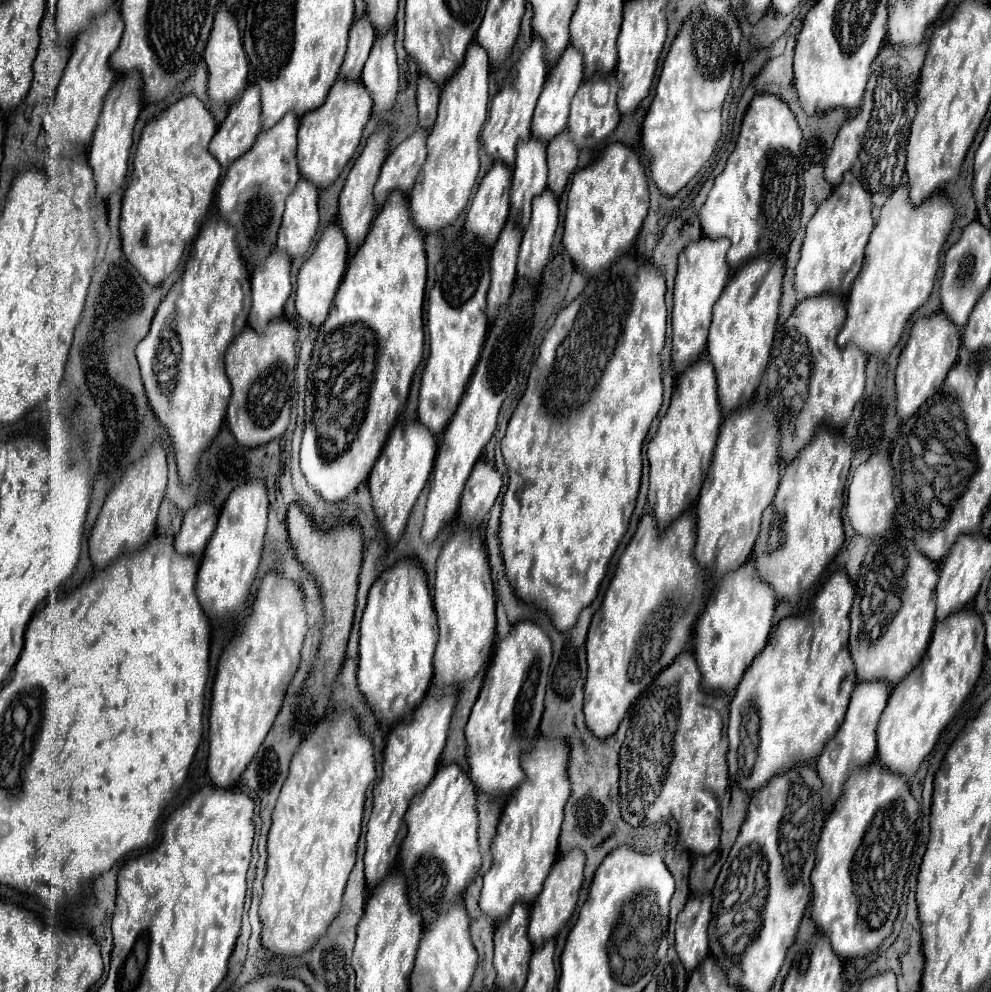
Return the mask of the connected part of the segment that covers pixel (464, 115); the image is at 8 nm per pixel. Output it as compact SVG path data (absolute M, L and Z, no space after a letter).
M476 42L468 46L464 68L442 88L438 120L428 136L428 158L410 194L410 214L414 224L426 232L450 226L466 208L478 176L478 136L488 116L488 54Z

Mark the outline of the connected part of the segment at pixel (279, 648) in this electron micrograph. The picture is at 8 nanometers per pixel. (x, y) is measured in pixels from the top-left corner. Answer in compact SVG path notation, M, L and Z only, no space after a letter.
M268 572L242 634L220 656L210 704L208 776L218 788L234 788L262 746L280 712L286 688L298 668L306 626L304 594L292 580Z

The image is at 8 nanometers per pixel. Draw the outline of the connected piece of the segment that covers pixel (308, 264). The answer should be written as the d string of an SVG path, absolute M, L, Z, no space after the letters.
M330 224L324 234L318 240L316 250L312 256L302 264L300 274L298 274L298 288L296 288L296 310L298 314L310 322L312 326L322 326L330 312L330 304L336 296L336 290L342 282L342 276L346 272L346 262L348 262L348 244L344 232L340 232L340 226Z

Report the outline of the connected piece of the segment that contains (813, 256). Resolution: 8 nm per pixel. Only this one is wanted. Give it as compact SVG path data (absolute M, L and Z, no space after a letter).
M848 172L844 176L844 182L836 186L832 194L818 206L814 218L806 226L806 238L794 276L796 292L804 298L818 296L824 292L836 292L846 296L862 268L864 248L872 230L874 220L870 192L852 172Z

